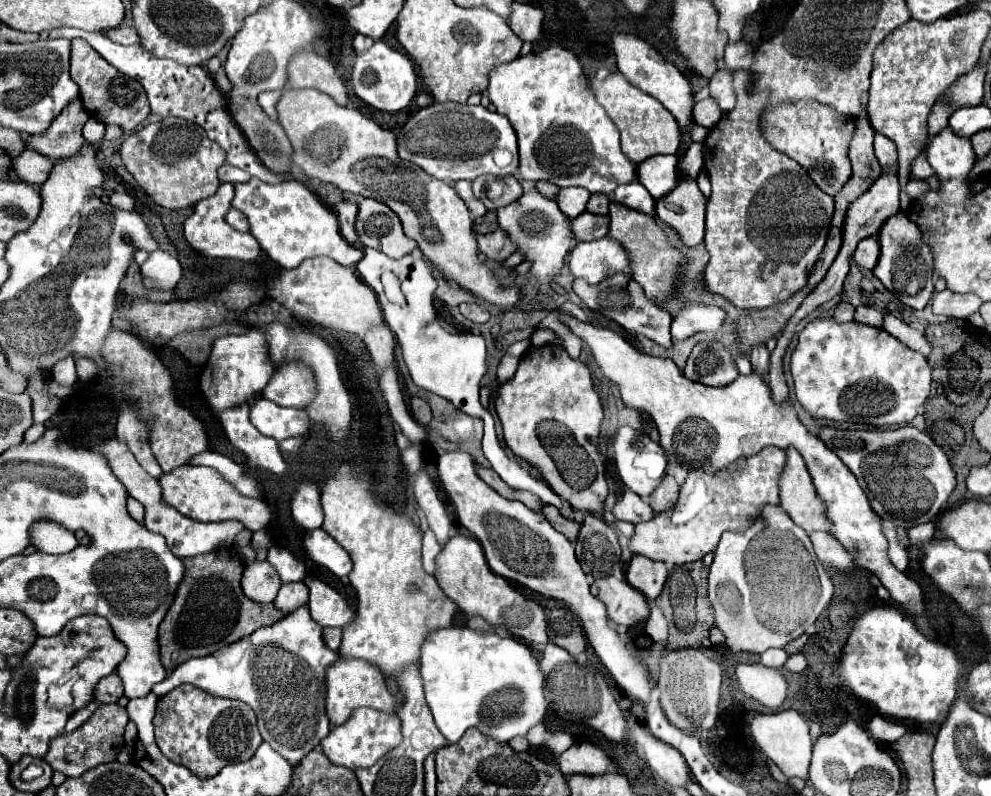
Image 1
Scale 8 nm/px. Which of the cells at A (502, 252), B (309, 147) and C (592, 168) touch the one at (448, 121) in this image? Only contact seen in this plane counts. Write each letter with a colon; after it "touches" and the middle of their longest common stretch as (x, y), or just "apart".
A: apart
B: touches (416, 164)
C: touches (515, 134)

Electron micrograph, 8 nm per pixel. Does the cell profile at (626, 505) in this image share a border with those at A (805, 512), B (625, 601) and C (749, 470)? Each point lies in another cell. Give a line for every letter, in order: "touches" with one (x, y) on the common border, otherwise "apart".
A: apart
B: apart
C: touches (645, 521)

